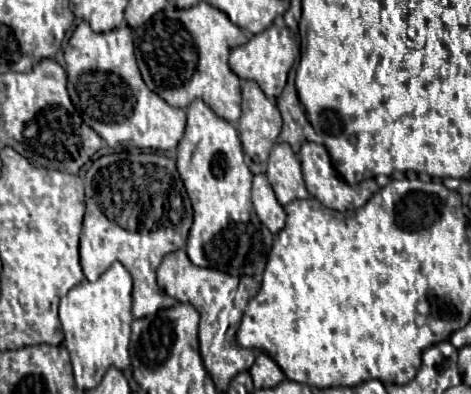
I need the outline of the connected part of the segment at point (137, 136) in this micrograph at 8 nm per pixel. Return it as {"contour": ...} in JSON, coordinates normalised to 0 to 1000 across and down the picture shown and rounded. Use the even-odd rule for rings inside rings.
{"contour":[[[172,56],[155,91],[146,96],[146,112],[138,122],[138,157],[142,157],[142,223],[146,244],[155,254],[155,269],[163,274],[168,294],[189,315],[231,371],[244,371],[248,360],[274,360],[291,376],[316,376],[316,381],[367,381],[376,376],[389,330],[393,330],[393,279],[359,269],[350,254],[342,254],[329,234],[321,234],[304,198],[291,165],[287,145],[287,114],[278,76],[270,66],[244,71],[236,81],[202,86],[185,56]]]}

